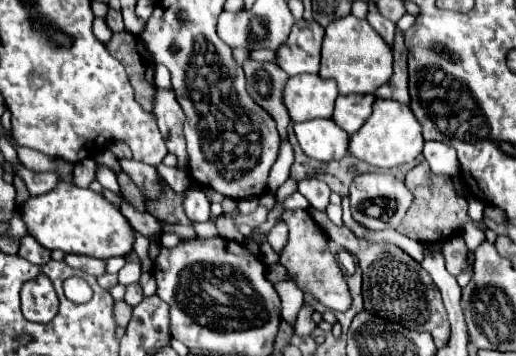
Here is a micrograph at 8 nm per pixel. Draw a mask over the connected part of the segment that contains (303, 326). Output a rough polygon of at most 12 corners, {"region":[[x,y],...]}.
{"region":[[301,307],[295,323],[295,335],[309,337],[315,329],[311,307]]}

